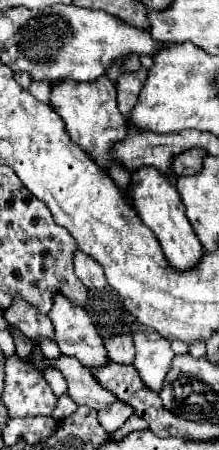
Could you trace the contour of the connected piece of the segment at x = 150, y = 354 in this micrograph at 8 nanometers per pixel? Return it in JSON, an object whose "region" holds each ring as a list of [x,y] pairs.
{"region":[[[157,331],[135,333],[133,341],[136,349],[133,365],[139,377],[153,393],[161,393],[165,377],[171,369],[171,359],[175,357],[169,341]]]}

